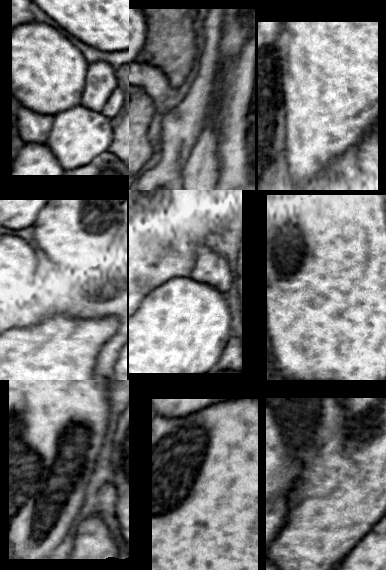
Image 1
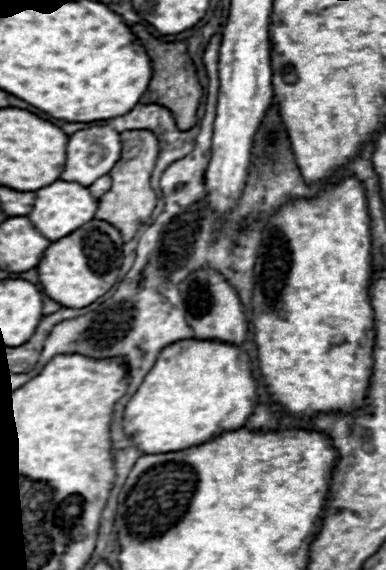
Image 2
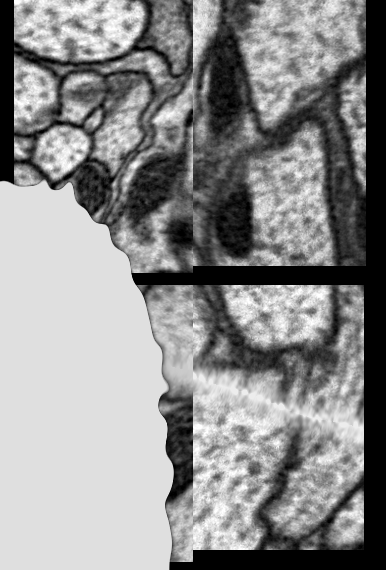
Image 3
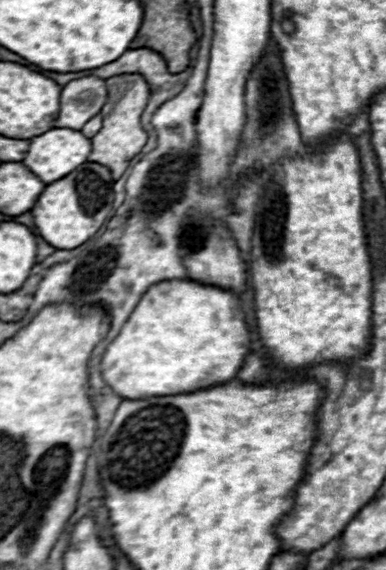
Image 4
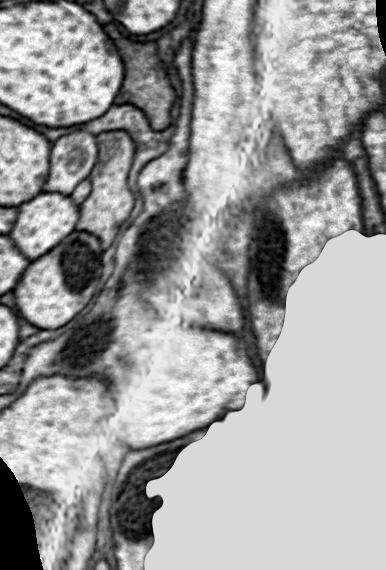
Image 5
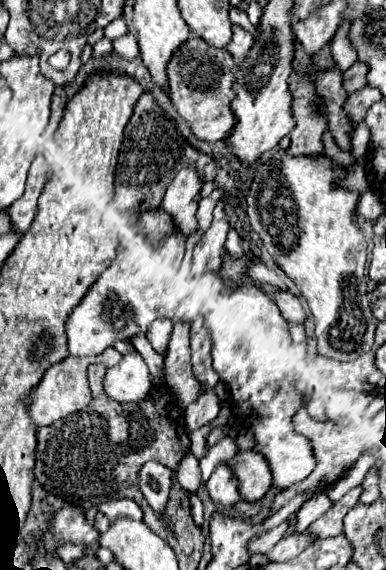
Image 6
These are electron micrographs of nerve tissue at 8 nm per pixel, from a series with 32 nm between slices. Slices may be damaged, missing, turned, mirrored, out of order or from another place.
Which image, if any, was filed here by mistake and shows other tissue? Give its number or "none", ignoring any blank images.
6

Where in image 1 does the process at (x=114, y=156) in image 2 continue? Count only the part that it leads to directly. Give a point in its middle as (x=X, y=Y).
(x=101, y=79)

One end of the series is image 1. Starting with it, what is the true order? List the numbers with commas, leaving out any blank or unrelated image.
1, 3, 4, 5, 2

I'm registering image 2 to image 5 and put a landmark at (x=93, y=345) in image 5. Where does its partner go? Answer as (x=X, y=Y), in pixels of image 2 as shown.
(x=115, y=330)

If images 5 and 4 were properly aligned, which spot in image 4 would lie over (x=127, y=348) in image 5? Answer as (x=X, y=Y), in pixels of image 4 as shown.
(x=130, y=275)

